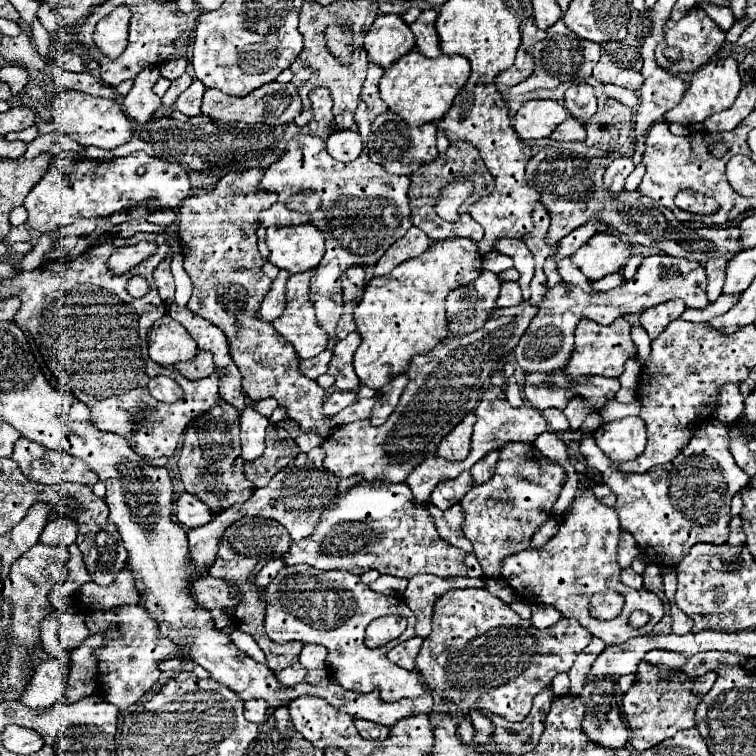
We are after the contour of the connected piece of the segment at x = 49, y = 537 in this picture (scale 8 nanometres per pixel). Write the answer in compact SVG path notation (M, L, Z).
M61 516L59 520L55 522L49 522L41 534L41 542L43 544L49 544L49 546L57 546L57 548L63 548L67 550L77 538L77 524L67 518L67 516Z

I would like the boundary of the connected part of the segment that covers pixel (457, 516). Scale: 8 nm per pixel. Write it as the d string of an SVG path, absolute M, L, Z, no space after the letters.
M459 504L451 506L449 510L439 510L437 506L429 506L431 516L435 520L435 526L441 534L443 540L447 540L451 546L457 546L465 552L471 552L473 548L469 546L469 540L465 538L463 530L461 530L461 522L463 522L463 510Z

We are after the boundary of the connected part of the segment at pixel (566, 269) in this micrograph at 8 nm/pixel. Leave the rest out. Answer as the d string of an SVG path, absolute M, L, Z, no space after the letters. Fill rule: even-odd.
M565 258L565 262L559 262L559 274L569 284L581 286L583 290L593 290L589 284L577 284L577 266L573 266L573 262L569 258Z

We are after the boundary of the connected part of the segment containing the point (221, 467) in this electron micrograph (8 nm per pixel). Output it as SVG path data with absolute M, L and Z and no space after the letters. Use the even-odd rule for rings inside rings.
M217 404L211 410L207 410L199 420L195 420L189 430L185 432L183 438L183 448L177 460L177 468L181 474L181 482L185 486L185 492L201 498L201 502L205 502L209 506L209 510L213 510L213 518L233 506L235 502L245 502L255 486L245 478L243 474L243 464L245 460L241 458L241 442L239 442L239 412L229 406L229 404ZM203 472L213 472L217 474L217 480L221 480L227 488L229 494L227 496L215 496L213 492L207 492L207 482L201 478Z

